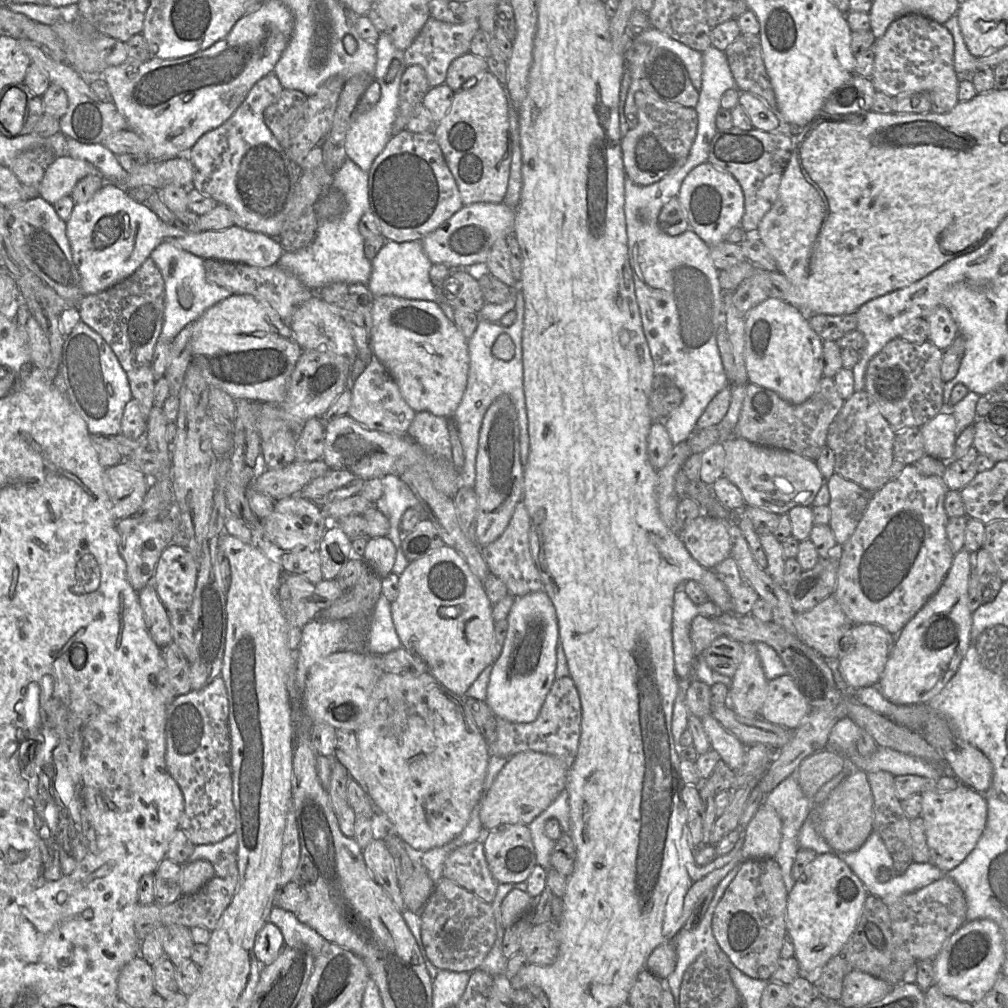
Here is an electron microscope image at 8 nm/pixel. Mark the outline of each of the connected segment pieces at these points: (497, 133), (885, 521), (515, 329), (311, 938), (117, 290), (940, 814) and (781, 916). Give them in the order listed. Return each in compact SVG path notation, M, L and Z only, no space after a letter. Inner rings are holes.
M489 71L484 72L476 81L467 89L463 88L459 91L455 91L451 107L449 108L443 119L434 125L433 133L443 153L446 164L451 171L460 192L462 203L464 206L472 205L474 203L502 203L504 201L510 175L511 157L512 157L512 137L510 131L509 120L509 96L506 88L495 78L495 76Z
M914 464L905 465L901 473L887 482L882 488L872 493L868 506L859 521L854 533L849 540L840 548L840 566L836 587L832 595L835 596L842 611L847 618L856 624L872 623L882 626L889 633L896 635L916 615L916 613L935 594L944 577L951 568L955 553L953 552L946 534L946 526L949 517L944 508L947 488L942 476L925 476L918 472Z
M519 289L516 291L516 304L514 311L516 312L516 319L511 326L503 326L499 321L489 322L487 320L480 320L473 336L468 340L470 365L467 386L462 400L452 417L456 424L464 451L464 465L459 472L461 487L474 488L476 478L476 457L482 421L490 405L503 394L511 397L517 409L520 429L520 459L523 465L523 470L528 462L530 450L529 423L524 393L522 359L522 335L524 328L525 304L523 295ZM502 334L507 334L514 344L514 356L509 361L501 360L492 353L494 343Z
M273 907L267 922L279 928L283 935L285 946L291 948L306 948L317 957L328 944L322 936L308 925L300 922L295 913Z
M148 257L129 277L99 293L84 295L77 304L77 308L81 321L97 332L114 352L128 378L132 398L138 402L143 416L148 420L153 407L156 383L152 371L152 356L164 322L165 287L161 272L153 260Z
M960 783L951 791L940 792L929 789L920 793L930 864L945 874L959 866L974 850L987 823L988 806L984 794Z
M746 859L727 886L712 917L713 935L730 961L745 975L769 980L776 970L786 929L787 891L774 859Z

